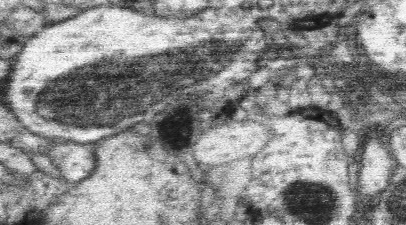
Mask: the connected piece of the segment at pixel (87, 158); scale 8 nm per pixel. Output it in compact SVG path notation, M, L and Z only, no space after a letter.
M53 141L46 154L60 175L70 183L85 179L95 167L96 161L90 144Z

